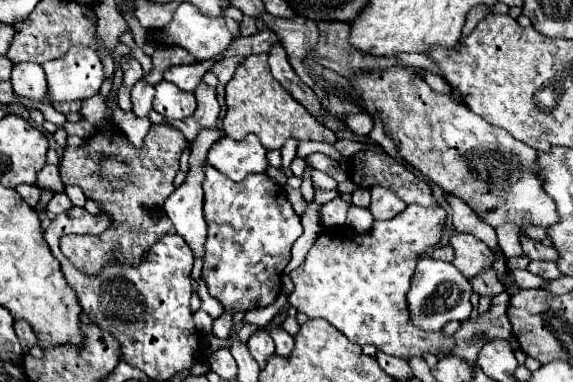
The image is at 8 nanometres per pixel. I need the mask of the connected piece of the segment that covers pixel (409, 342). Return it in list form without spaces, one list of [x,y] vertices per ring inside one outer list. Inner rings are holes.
[[[418,204],[406,206],[400,214],[396,214],[392,220],[374,222],[368,232],[360,234],[354,228],[328,228],[324,230],[314,246],[308,250],[304,262],[290,272],[290,278],[294,282],[294,292],[290,294],[290,304],[306,314],[308,318],[324,318],[332,326],[336,326],[350,342],[356,342],[360,346],[374,344],[380,352],[410,360],[414,356],[424,358],[424,354],[442,354],[448,356],[454,350],[454,336],[444,336],[442,330],[438,332],[426,332],[412,324],[406,294],[410,290],[410,278],[414,274],[416,262],[420,256],[428,254],[432,246],[436,246],[442,238],[446,212],[440,204],[432,208],[424,208]]]

